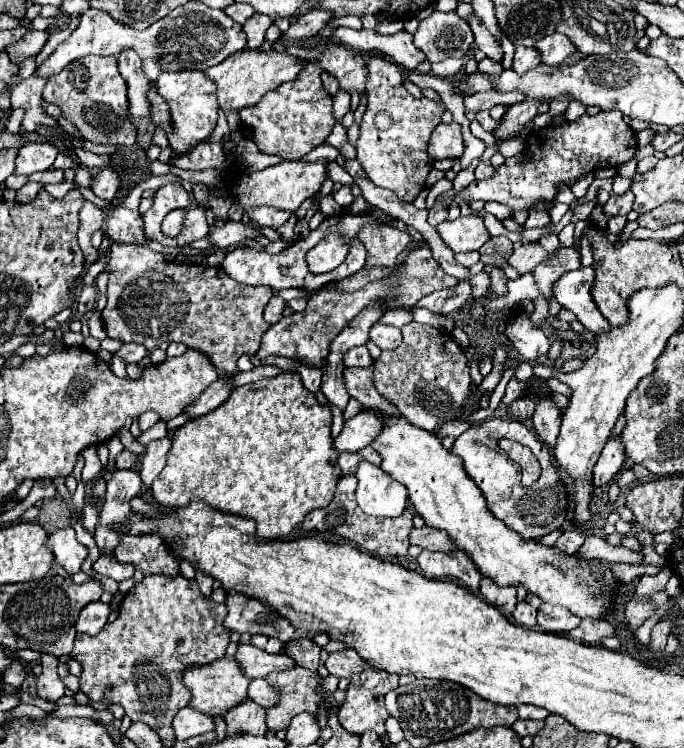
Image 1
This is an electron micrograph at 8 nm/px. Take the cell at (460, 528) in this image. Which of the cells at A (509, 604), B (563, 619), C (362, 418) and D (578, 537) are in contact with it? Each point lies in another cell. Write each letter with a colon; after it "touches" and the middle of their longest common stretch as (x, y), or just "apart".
A: touches (497, 583)
B: touches (565, 607)
C: touches (382, 429)
D: touches (564, 552)

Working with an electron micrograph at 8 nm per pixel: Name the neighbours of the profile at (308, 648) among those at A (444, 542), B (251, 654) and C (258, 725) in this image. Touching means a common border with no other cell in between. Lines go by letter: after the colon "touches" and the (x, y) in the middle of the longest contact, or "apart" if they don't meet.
A: apart
B: touches (291, 658)
C: apart

